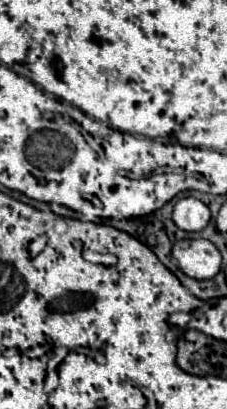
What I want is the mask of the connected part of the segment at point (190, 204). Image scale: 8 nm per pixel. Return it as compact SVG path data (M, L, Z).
M188 196L188 198L182 198L176 202L172 218L178 228L182 228L186 232L200 232L210 222L210 208L204 202L200 202L198 198Z

